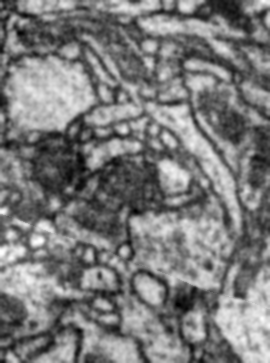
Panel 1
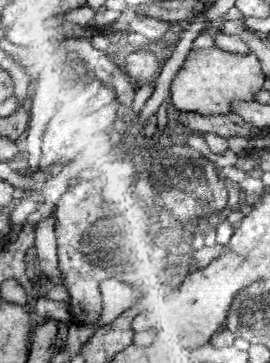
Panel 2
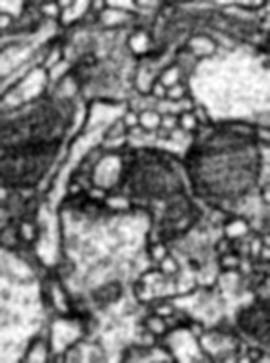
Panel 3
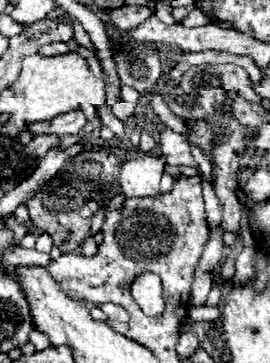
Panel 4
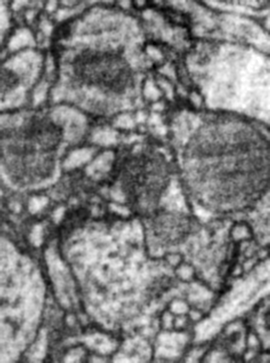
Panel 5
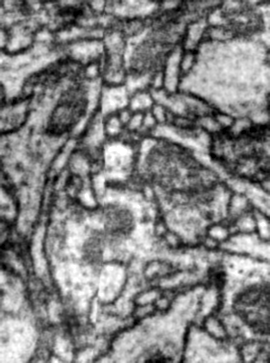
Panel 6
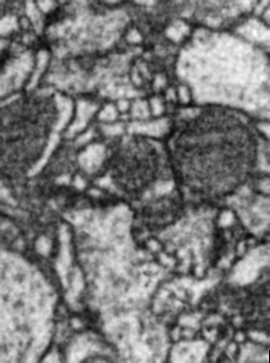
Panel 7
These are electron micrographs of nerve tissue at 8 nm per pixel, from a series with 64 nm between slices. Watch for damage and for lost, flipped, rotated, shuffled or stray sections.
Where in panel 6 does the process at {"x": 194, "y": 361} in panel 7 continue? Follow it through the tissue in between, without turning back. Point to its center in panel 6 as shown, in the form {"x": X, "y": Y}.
{"x": 206, "y": 353}

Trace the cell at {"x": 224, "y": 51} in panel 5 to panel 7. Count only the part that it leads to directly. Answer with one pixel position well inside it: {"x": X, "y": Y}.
{"x": 221, "y": 70}

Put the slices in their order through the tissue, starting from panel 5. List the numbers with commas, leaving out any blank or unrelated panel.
5, 7, 3, 1, 6, 4, 2

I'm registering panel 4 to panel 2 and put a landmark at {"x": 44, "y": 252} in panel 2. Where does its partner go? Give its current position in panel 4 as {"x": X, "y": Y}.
{"x": 215, "y": 245}

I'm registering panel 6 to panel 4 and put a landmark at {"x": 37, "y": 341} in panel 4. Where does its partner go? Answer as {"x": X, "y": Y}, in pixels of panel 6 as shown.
{"x": 221, "y": 328}

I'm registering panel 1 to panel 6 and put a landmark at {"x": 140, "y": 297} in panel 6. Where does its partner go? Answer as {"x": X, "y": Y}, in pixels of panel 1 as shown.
{"x": 119, "y": 305}

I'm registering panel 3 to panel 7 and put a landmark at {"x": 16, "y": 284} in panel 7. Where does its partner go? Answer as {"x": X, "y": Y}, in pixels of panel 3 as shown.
{"x": 3, "y": 273}

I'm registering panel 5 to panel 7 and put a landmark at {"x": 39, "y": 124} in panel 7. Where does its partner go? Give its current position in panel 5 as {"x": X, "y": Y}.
{"x": 52, "y": 135}

